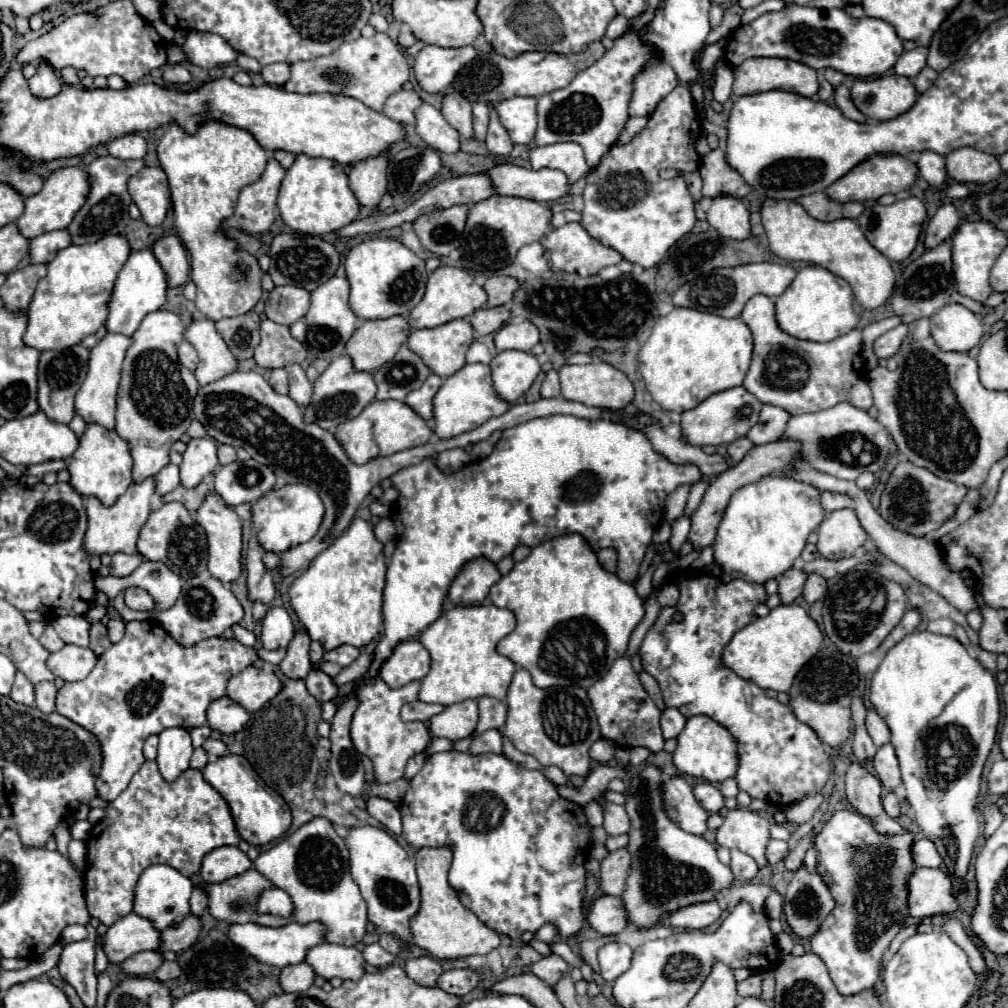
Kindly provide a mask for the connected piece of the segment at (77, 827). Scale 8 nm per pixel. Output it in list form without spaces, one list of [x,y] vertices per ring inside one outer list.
[[[77,821],[77,823],[71,827],[71,837],[85,841],[87,835],[89,835],[89,829],[91,829],[91,823],[89,823],[89,821]]]

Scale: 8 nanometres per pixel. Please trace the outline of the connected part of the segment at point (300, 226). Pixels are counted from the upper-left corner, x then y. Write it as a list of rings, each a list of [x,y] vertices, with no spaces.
[[[295,155],[293,165],[287,169],[279,187],[277,209],[285,225],[307,235],[333,233],[355,221],[359,215],[359,205],[349,189],[349,179],[343,167],[329,159],[311,159],[305,155]]]

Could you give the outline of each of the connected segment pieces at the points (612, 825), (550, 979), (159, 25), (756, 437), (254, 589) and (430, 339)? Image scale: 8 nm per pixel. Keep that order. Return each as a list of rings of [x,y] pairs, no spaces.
[[[601,793],[595,801],[603,805],[603,829],[607,835],[617,837],[617,835],[623,835],[629,831],[629,817],[627,817],[623,805],[609,803],[605,799],[605,793]]]
[[[549,955],[549,957],[543,957],[541,961],[533,963],[531,965],[531,973],[537,975],[541,981],[545,981],[549,987],[555,987],[557,981],[561,979],[561,975],[569,969],[569,965],[557,957],[557,955]]]
[[[157,19],[157,21],[153,21],[151,25],[155,27],[155,31],[157,31],[165,41],[171,41],[171,39],[175,37],[175,29],[173,29],[173,27],[169,27],[163,19]]]
[[[763,405],[759,421],[757,421],[757,425],[753,425],[753,429],[749,429],[747,437],[755,445],[771,443],[771,441],[775,441],[781,435],[781,429],[785,427],[785,421],[789,421],[789,417],[791,415],[787,411],[783,411],[781,407]]]
[[[255,539],[249,541],[247,549],[247,589],[249,589],[249,599],[263,601],[265,605],[271,603],[275,597],[275,585],[271,573],[263,565],[263,551]]]
[[[455,319],[433,329],[417,329],[407,337],[407,347],[417,353],[431,373],[449,377],[465,365],[465,353],[475,339],[467,319]]]

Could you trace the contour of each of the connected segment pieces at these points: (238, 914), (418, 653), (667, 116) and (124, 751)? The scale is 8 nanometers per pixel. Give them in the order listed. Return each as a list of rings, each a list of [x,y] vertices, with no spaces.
[[[253,867],[241,875],[211,885],[199,883],[199,875],[191,875],[189,879],[195,885],[205,887],[209,899],[209,913],[219,921],[253,921],[257,917],[253,905],[257,903],[259,893],[273,887]]]
[[[401,641],[379,667],[379,679],[391,689],[397,689],[409,681],[421,681],[425,673],[429,673],[429,663],[429,651],[419,641]]]
[[[677,85],[651,113],[647,127],[631,143],[611,147],[601,165],[587,175],[581,225],[603,245],[617,249],[625,261],[655,267],[671,245],[695,225],[695,201],[683,179],[661,179],[661,169],[693,171],[699,167],[695,141],[701,135],[697,105],[685,85]]]
[[[129,621],[125,637],[99,655],[93,671],[81,681],[65,683],[57,693],[57,713],[81,725],[99,741],[101,757],[103,757],[101,771],[95,779],[99,797],[109,803],[129,785],[131,777],[137,773],[137,769],[145,761],[141,749],[143,749],[143,741],[149,735],[161,733],[167,727],[181,727],[191,731],[195,727],[205,725],[207,721],[205,711],[209,703],[223,697],[227,689],[227,681],[241,669],[253,665],[255,659],[257,659],[255,649],[241,645],[235,639],[229,641],[225,637],[213,637],[209,641],[201,641],[185,649],[183,645],[177,645],[169,637],[169,633],[165,633],[157,623]]]

